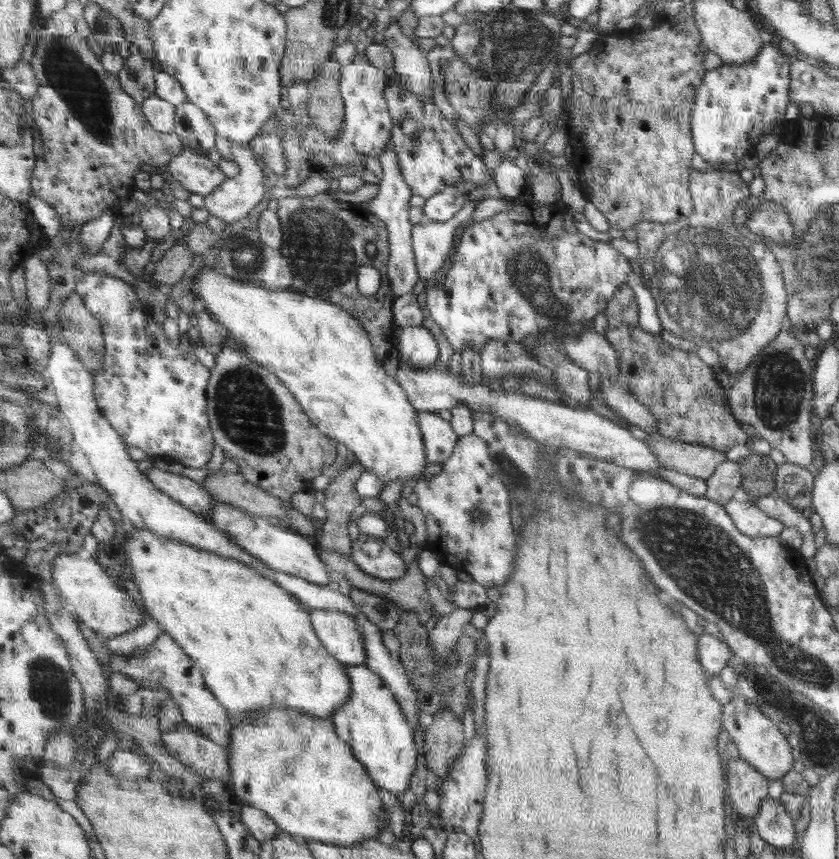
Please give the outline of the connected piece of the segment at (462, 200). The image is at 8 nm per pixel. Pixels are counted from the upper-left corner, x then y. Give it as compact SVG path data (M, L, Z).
M454 185L427 198L422 207L424 220L447 221L468 202L466 186Z

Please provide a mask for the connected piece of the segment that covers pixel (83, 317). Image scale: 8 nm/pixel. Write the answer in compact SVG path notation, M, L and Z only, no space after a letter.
M77 292L62 309L63 340L67 341L92 374L106 368L106 336L101 320Z

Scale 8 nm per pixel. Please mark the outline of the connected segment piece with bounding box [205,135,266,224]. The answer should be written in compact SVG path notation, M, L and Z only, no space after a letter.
M218 135L217 148L224 159L238 162L242 170L238 176L228 178L224 185L218 187L216 191L205 198L205 208L211 215L220 217L230 224L237 220L245 221L246 216L248 216L246 212L250 212L252 208L256 208L264 200L264 194L266 194L266 190L264 190L264 176L262 176L258 164L254 162L254 156L252 156L251 148L248 144L234 142Z

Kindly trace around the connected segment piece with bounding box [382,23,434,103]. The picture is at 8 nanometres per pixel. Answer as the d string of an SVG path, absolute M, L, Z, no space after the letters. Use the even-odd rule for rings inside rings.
M398 23L389 25L384 34L384 46L394 56L394 68L391 74L402 78L402 86L410 90L422 102L433 100L432 70L426 54L422 53L414 41L402 34Z

